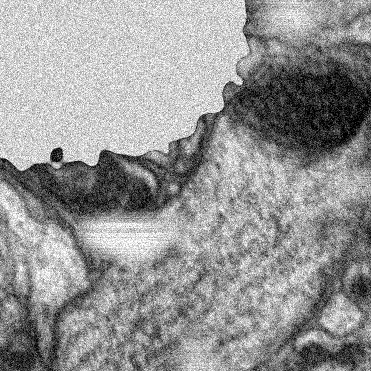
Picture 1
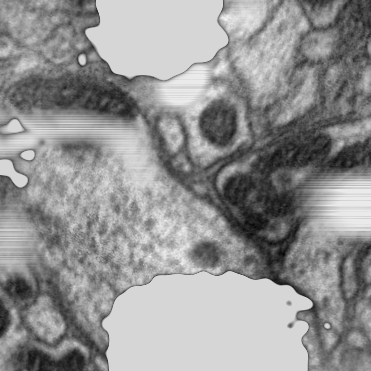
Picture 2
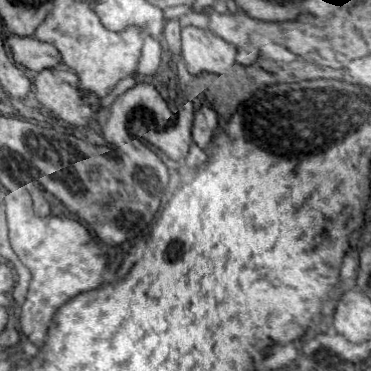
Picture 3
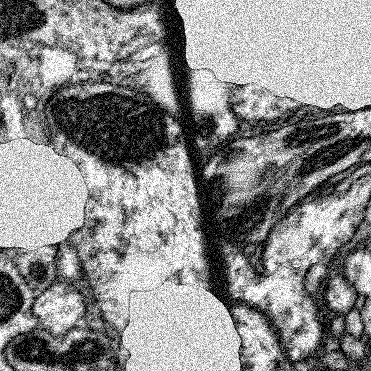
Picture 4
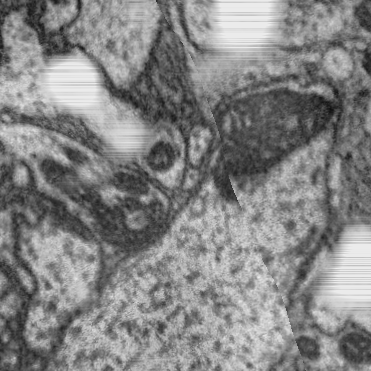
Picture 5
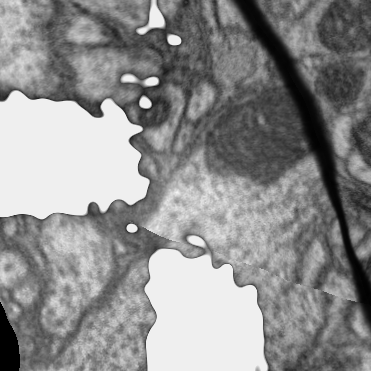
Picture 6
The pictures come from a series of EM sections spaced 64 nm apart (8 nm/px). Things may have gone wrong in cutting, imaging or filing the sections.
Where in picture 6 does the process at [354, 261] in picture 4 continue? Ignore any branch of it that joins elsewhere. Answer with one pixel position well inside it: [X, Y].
[11, 268]

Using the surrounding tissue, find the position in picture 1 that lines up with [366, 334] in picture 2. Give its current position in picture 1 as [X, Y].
[8, 337]

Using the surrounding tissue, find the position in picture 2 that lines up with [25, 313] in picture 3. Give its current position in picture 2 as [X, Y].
[343, 312]

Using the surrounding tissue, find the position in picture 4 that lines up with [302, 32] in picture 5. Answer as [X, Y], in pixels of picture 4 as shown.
[99, 48]

